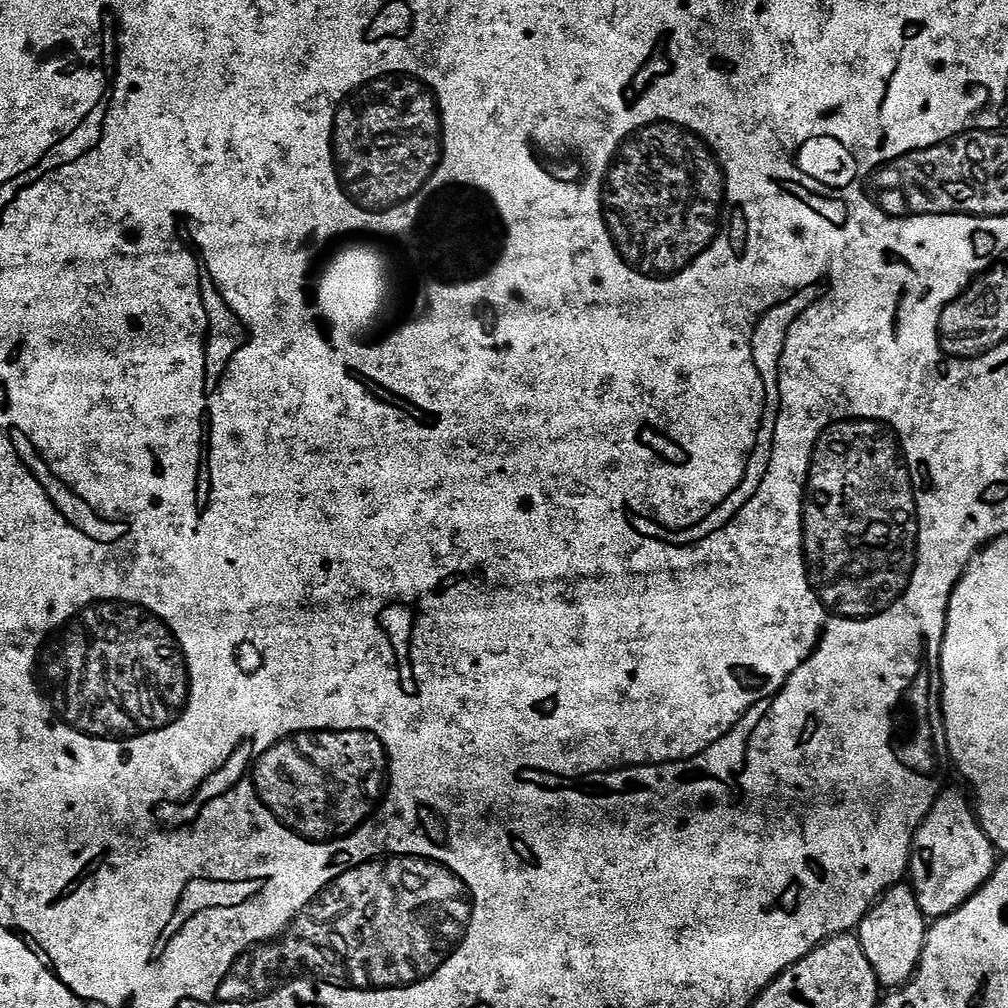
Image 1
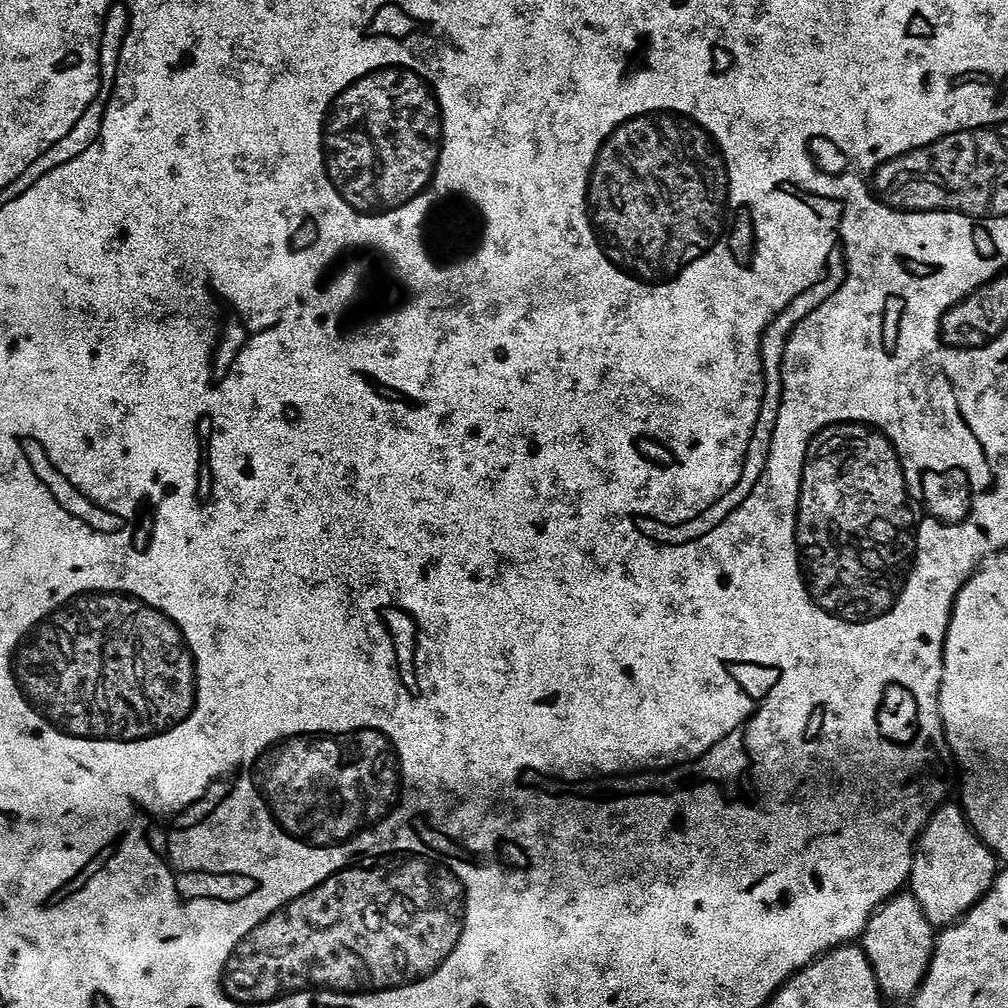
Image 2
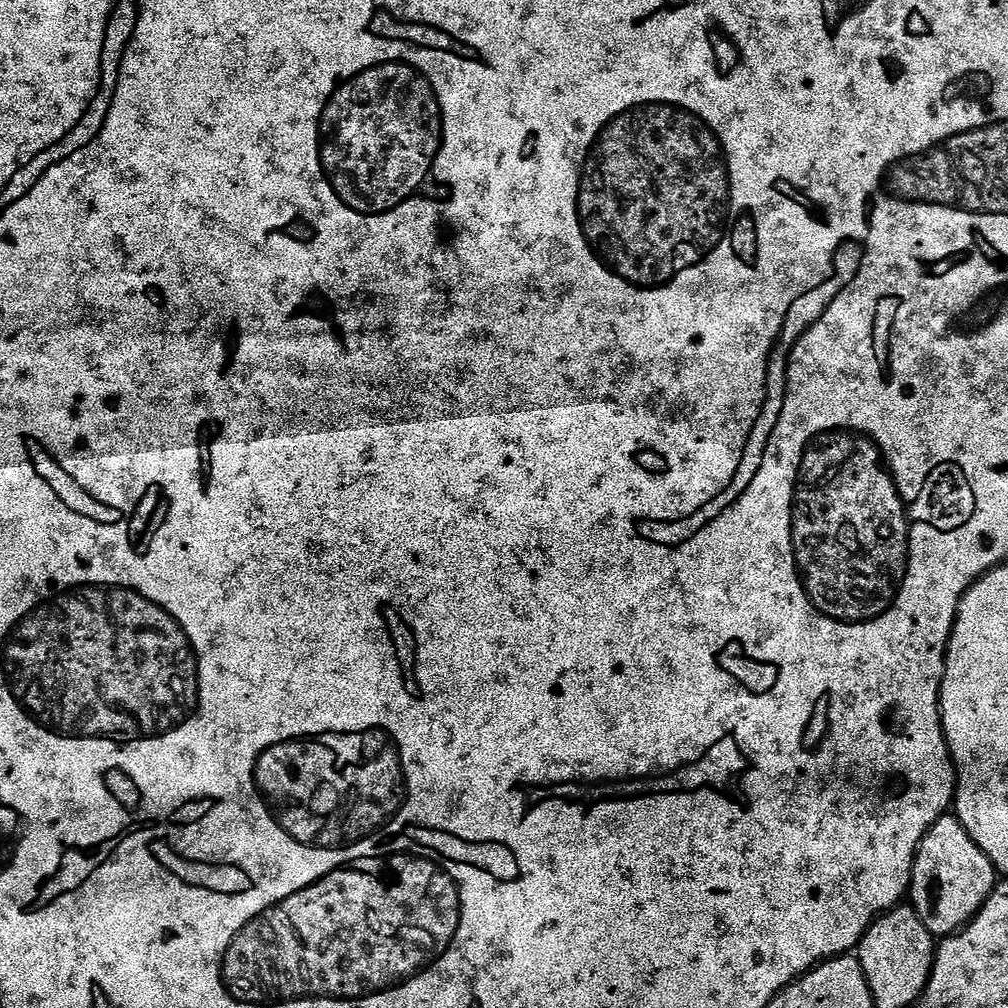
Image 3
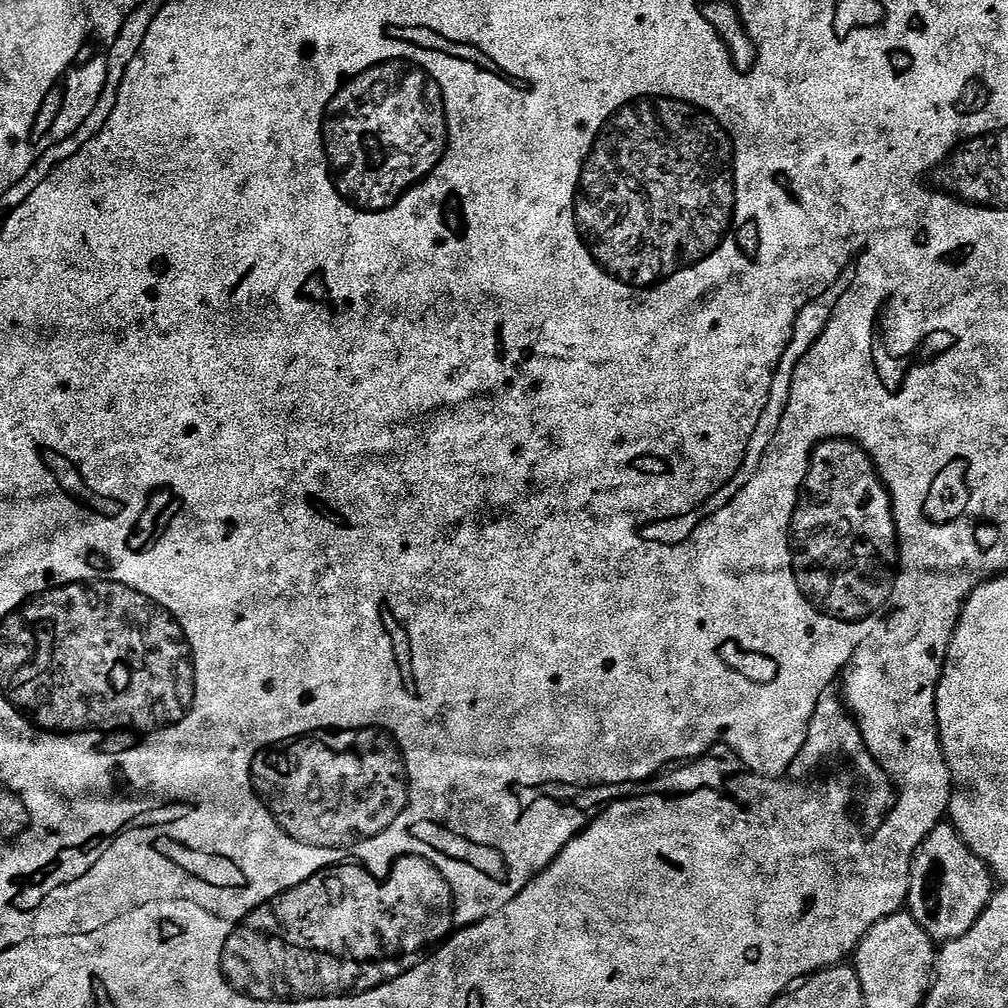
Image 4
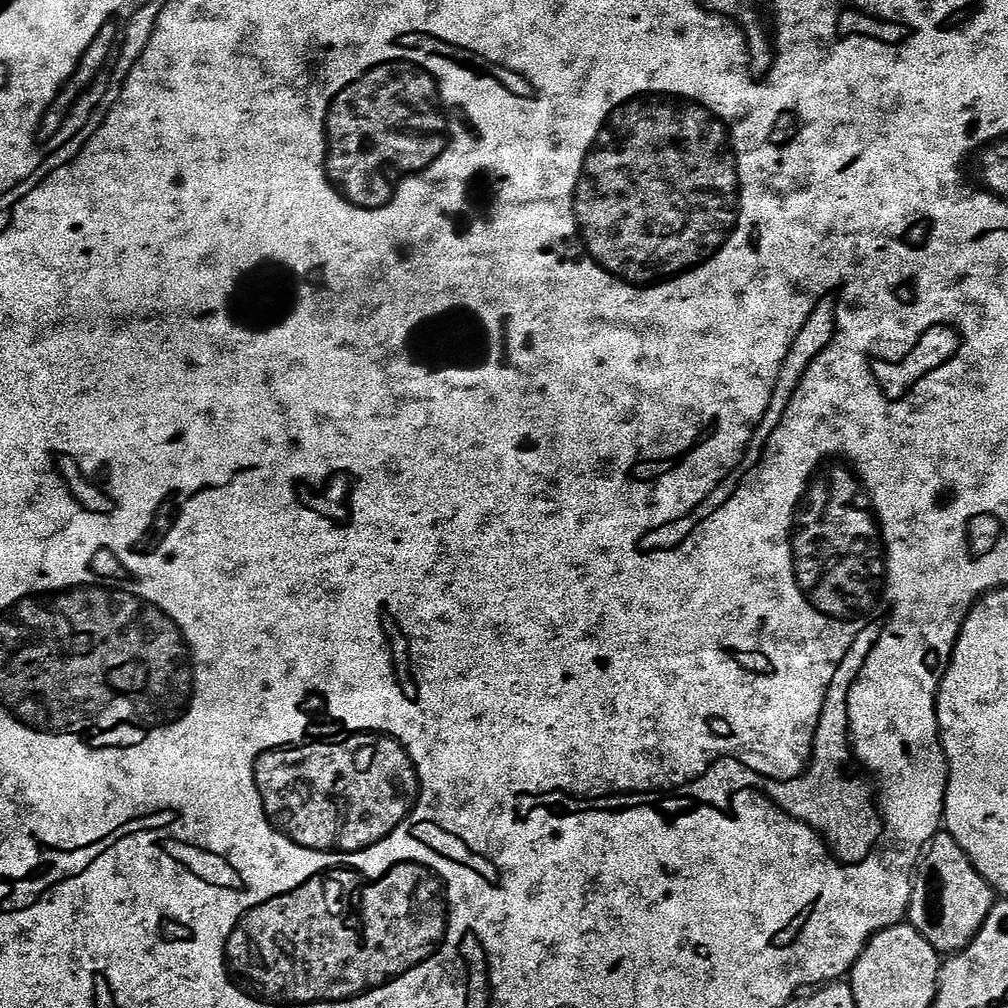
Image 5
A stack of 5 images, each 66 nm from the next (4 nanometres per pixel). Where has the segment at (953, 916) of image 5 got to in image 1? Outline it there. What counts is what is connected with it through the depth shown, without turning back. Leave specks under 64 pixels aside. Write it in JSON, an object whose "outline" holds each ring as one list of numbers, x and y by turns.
{"outline":[[941,791,912,843,910,887,926,918,957,912,978,889,983,888,998,863,997,850,990,838,986,838,973,805,965,796,960,792]]}

